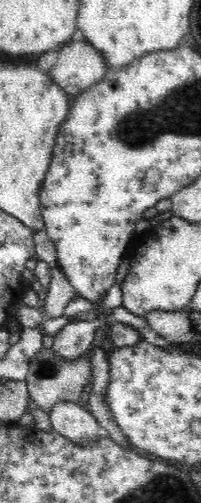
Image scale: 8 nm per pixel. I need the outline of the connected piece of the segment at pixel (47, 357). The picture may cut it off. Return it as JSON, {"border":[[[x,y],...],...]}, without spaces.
{"border":[[[43,347],[43,349],[37,351],[37,355],[31,361],[28,377],[25,379],[28,385],[30,401],[34,401],[34,404],[38,405],[39,409],[48,414],[55,403],[61,403],[61,401],[77,402],[84,386],[93,377],[93,365],[88,354],[79,357],[80,359],[76,361],[67,362],[62,357],[55,355],[52,348]]]}

